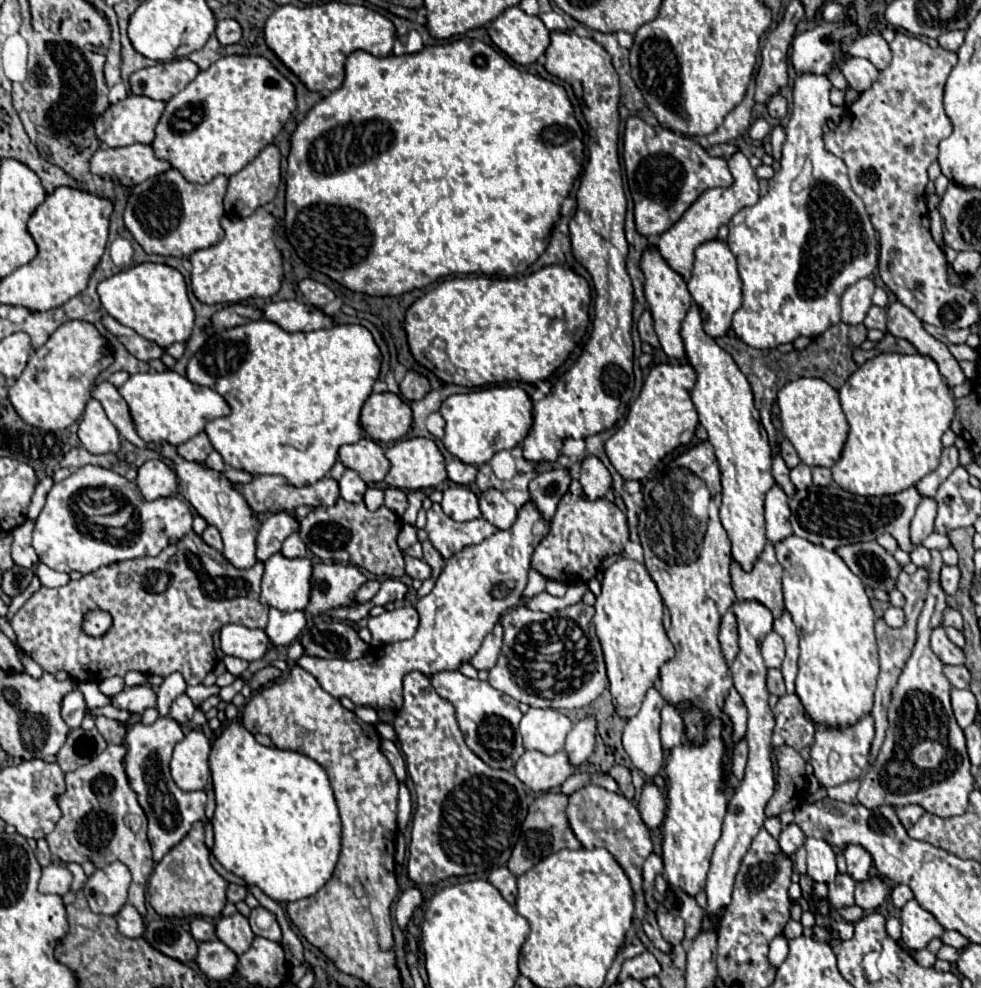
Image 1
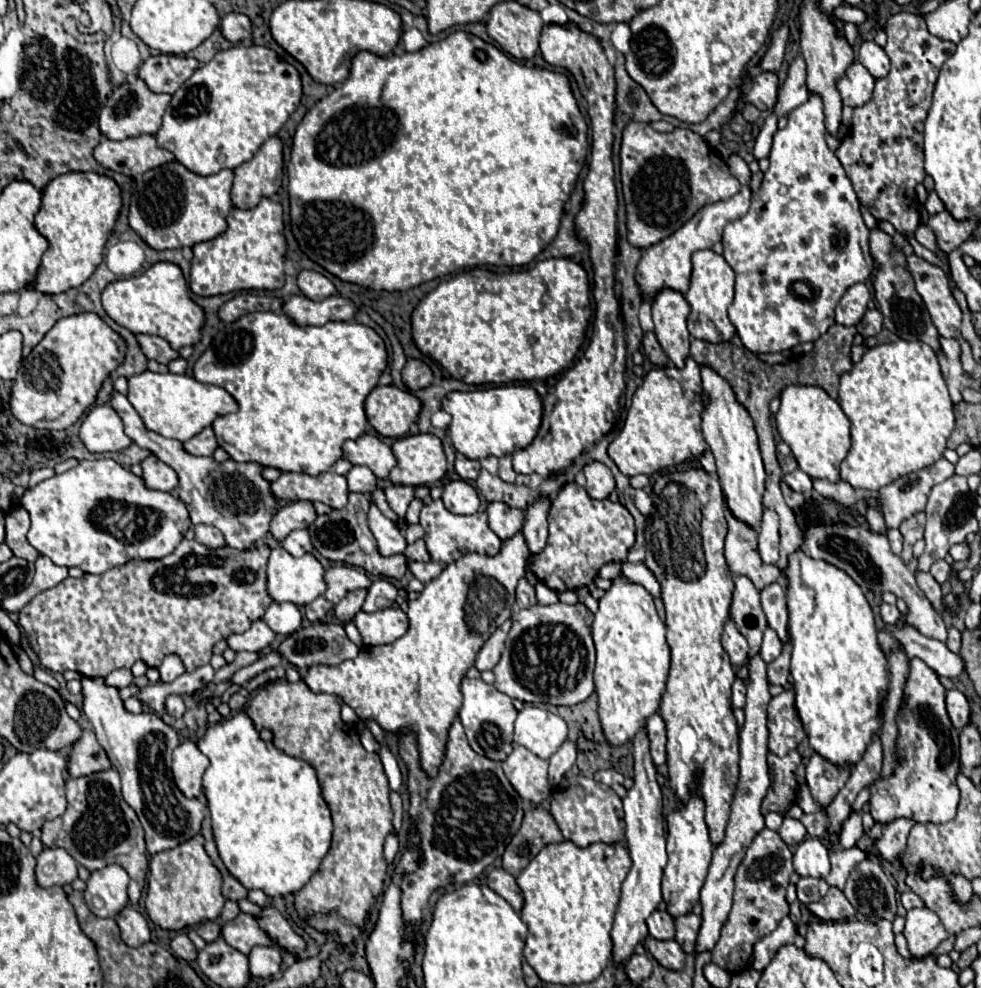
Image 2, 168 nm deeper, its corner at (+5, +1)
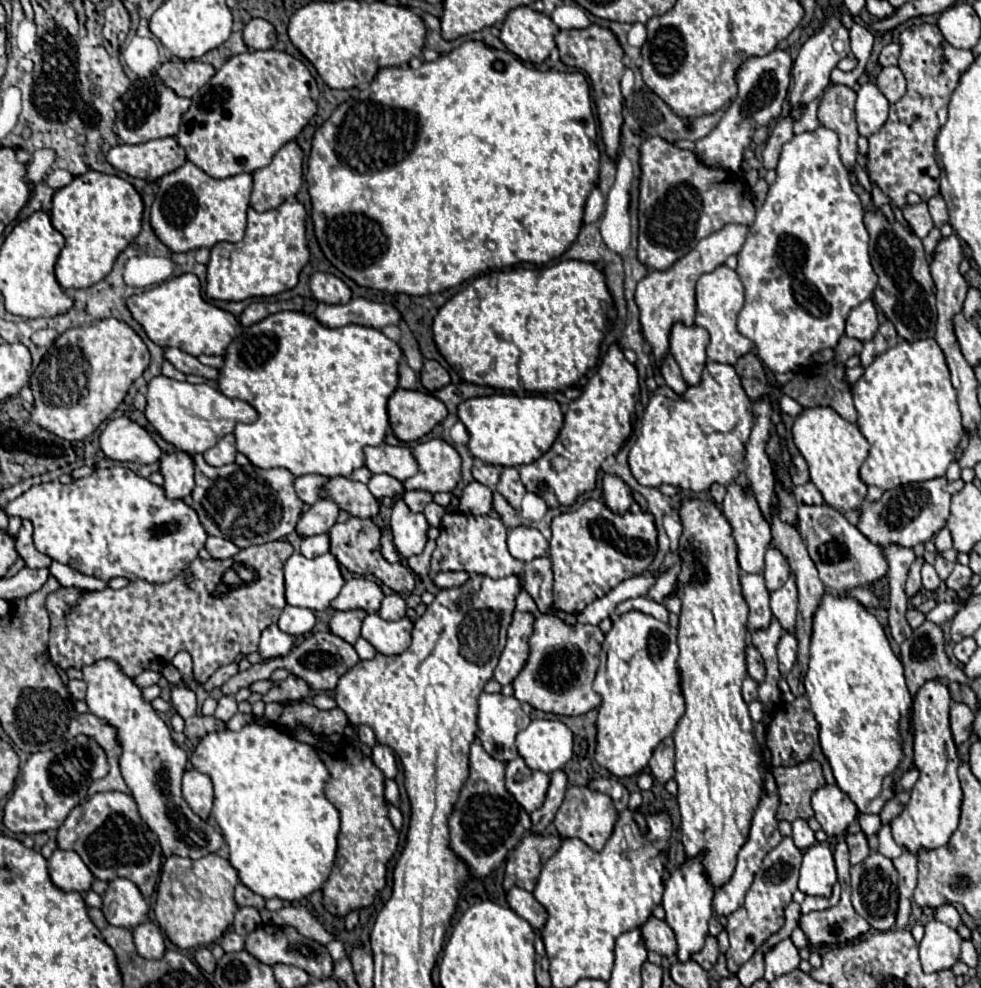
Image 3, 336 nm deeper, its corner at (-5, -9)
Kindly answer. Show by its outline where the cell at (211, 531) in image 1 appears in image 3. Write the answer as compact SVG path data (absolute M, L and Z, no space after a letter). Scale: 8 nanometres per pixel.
M208 536L208 540L206 540L206 550L210 552L212 558L220 558L220 560L232 558L232 556L236 556L236 554L240 552L240 548L234 546L230 540L226 540L226 538L216 538L216 536Z

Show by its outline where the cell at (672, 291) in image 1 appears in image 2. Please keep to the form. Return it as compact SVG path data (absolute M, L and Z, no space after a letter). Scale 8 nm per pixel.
M662 290L652 302L654 332L662 350L676 368L684 368L684 360L690 356L690 332L686 328L688 314L690 304L680 292Z

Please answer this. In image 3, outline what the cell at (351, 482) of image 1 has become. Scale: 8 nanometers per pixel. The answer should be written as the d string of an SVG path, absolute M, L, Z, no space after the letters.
M374 474L370 480L368 480L368 490L372 492L372 496L376 500L380 498L396 498L396 496L402 496L404 494L404 486L402 482L398 482L396 478L388 476L388 474Z

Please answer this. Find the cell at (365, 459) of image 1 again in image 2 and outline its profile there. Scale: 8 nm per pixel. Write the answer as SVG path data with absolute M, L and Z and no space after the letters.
M364 434L356 440L348 440L344 444L344 456L352 464L368 466L378 478L386 478L390 470L398 464L392 448L374 434Z

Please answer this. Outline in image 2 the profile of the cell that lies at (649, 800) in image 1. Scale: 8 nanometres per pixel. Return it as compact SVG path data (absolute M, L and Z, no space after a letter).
M638 732L632 740L634 746L634 786L628 790L624 802L624 820L626 820L626 842L632 856L632 868L622 882L622 898L616 912L614 926L610 930L610 938L614 944L612 962L616 966L624 964L632 954L636 944L640 944L648 936L646 918L656 910L662 900L660 894L660 880L662 870L666 864L666 830L664 830L664 816L662 816L662 794L656 782L656 768L650 758L648 738L646 732Z

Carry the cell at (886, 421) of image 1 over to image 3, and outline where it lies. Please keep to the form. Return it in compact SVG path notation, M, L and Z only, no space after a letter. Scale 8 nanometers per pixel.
M918 340L918 342L900 342L896 344L894 348L882 352L866 370L864 374L860 376L860 380L852 386L852 398L854 398L854 406L856 406L856 412L858 412L858 428L860 432L864 434L864 438L870 442L870 454L866 458L866 462L862 464L860 468L860 478L866 486L876 486L880 490L892 490L896 486L902 486L902 484L910 484L910 482L924 482L924 480L932 480L932 478L940 478L946 474L950 462L954 460L954 452L956 452L956 446L964 434L964 426L962 426L962 418L960 418L960 410L958 410L958 404L956 404L956 390L954 386L950 384L950 372L948 372L948 366L946 366L946 360L944 360L944 354L940 350L940 346L934 342L934 340Z

